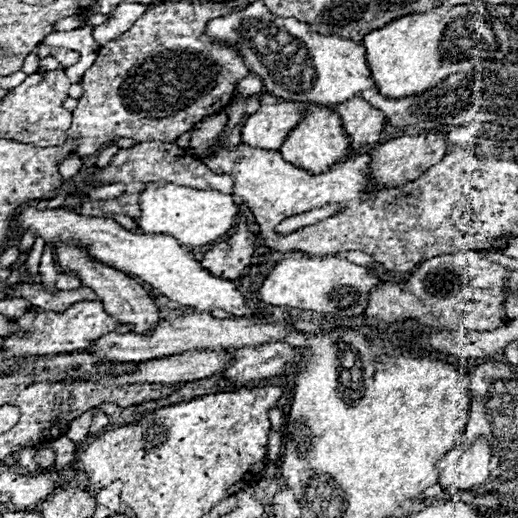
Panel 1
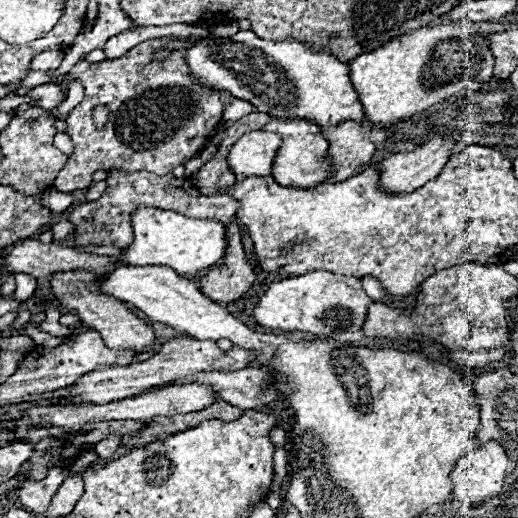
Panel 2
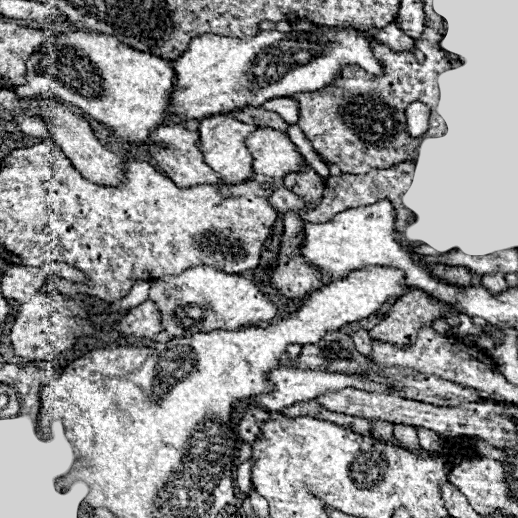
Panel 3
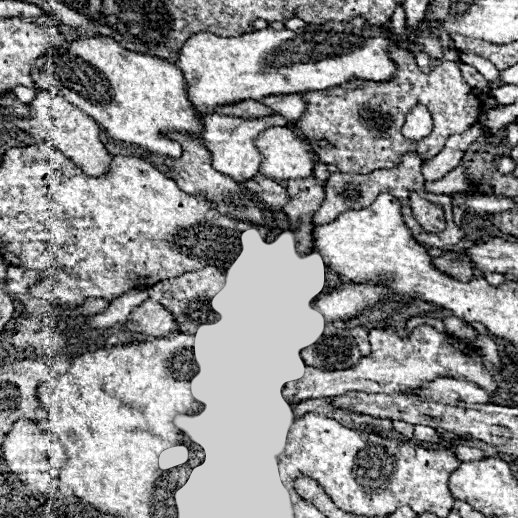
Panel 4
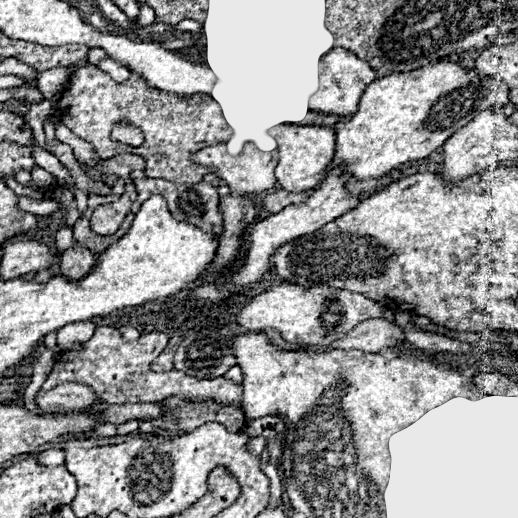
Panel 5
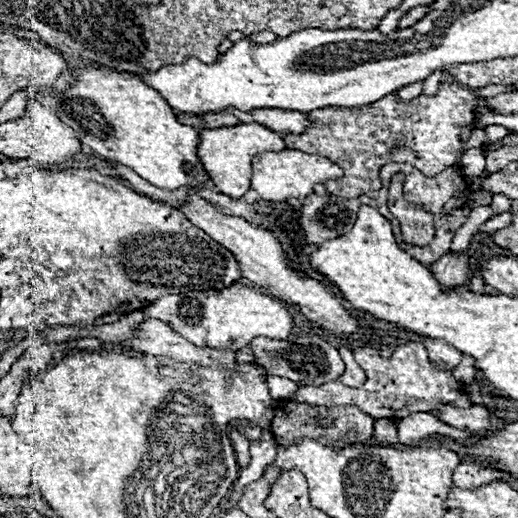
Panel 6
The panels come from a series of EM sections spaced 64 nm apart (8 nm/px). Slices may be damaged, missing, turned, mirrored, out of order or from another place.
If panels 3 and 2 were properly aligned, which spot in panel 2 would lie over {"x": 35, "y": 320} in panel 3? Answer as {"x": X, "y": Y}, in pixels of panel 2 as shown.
{"x": 482, "y": 320}

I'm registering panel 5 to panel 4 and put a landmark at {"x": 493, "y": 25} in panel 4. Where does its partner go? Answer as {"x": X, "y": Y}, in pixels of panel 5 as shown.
{"x": 55, "y": 27}

